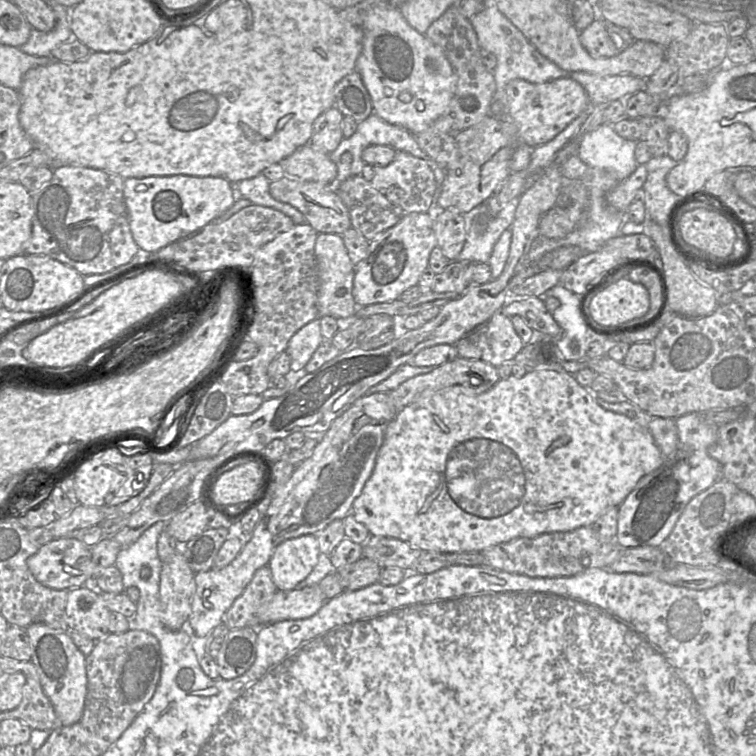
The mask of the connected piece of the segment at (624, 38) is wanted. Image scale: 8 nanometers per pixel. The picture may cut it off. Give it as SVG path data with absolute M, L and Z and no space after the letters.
M601 17L580 31L579 37L582 46L594 58L616 56L635 41L626 29Z

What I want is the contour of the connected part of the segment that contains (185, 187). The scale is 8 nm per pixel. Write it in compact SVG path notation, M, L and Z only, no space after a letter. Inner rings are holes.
M157 175L124 178L123 194L132 236L140 250L155 253L197 232L236 201L235 185L220 177Z

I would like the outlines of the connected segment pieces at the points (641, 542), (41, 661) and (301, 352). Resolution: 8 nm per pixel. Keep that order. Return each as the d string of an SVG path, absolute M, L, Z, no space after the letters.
M692 412L685 415L682 415L675 419L675 424L677 427L678 432L678 449L676 451L676 455L673 458L665 458L663 464L655 469L654 471L646 474L643 476L632 489L632 491L627 495L627 497L622 501L622 503L618 506L618 530L616 534L616 542L622 548L634 548L640 546L651 546L651 547L659 547L661 543L670 535L672 532L676 522L678 521L679 517L681 516L685 506L690 502L692 498L696 495L700 494L701 492L705 491L709 487L711 487L719 478L722 477L721 475L721 465L720 463L714 459L709 454L709 449L713 444L716 442L717 439L717 431L719 425L713 424L707 421L703 414Z
M36 623L26 628L32 655L30 662L35 666L45 695L50 700L60 727L77 723L83 714L87 695L86 656L64 631Z
M320 317L305 324L289 340L286 352L291 358L291 371L302 370L324 341L319 320Z

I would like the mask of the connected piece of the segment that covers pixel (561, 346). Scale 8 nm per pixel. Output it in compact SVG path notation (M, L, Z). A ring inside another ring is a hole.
M558 284L546 291L545 297L548 296L558 298L561 303L551 314L563 330L562 336L555 339L555 346L562 354L564 361L585 358L587 346L591 341L607 339L586 328L578 311L579 294Z

